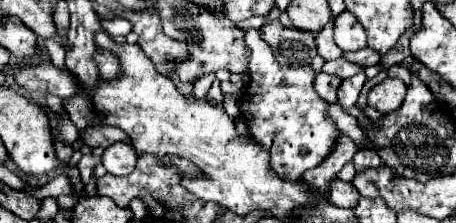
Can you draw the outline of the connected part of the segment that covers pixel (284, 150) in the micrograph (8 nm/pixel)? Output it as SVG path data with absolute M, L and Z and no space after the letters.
M248 29L244 33L244 41L246 47L250 49L250 57L248 57L248 77L250 83L246 85L244 93L242 93L242 115L246 119L248 125L248 133L250 139L256 141L256 145L260 145L262 149L266 149L270 153L270 169L284 181L298 181L302 177L302 173L306 169L312 169L316 165L320 165L320 161L324 161L324 157L328 157L328 153L332 153L336 139L340 135L338 127L334 125L334 121L328 117L328 101L324 101L316 91L314 91L314 79L316 79L316 71L312 67L282 67L270 47L260 39L260 31L258 29Z

